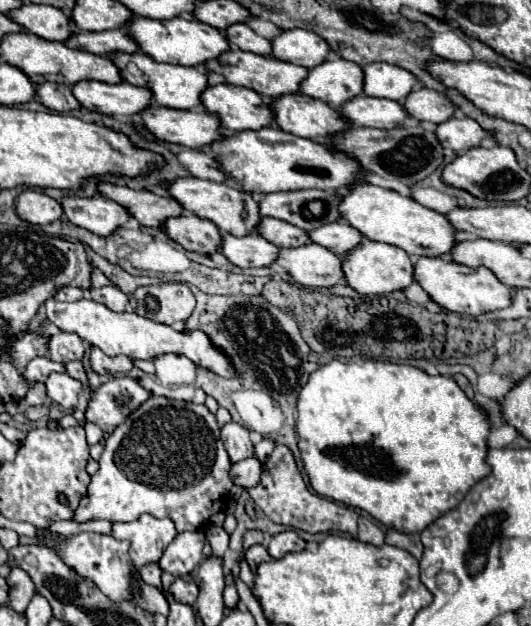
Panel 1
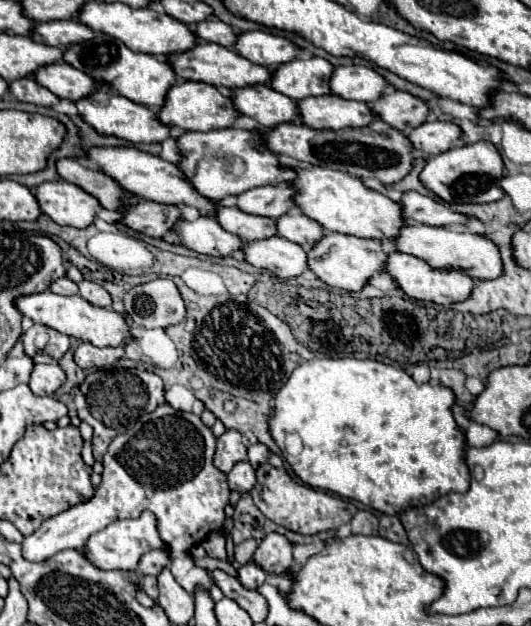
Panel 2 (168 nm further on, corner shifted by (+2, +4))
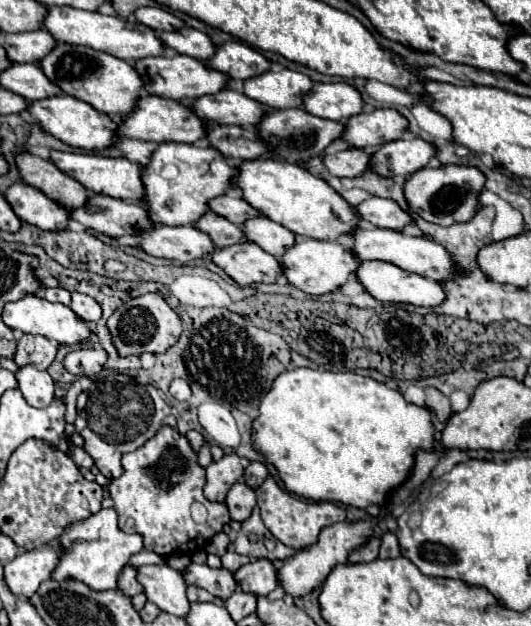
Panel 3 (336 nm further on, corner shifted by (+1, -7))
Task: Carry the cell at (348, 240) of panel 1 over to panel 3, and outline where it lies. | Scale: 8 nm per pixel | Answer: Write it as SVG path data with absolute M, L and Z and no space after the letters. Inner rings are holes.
M257 215L247 219L243 225L243 237L251 243L257 243L261 249L265 249L267 253L271 253L273 257L283 255L283 251L287 251L287 247L291 247L291 243L295 243L293 233L287 231L285 227L279 227L279 223L271 223L271 219Z

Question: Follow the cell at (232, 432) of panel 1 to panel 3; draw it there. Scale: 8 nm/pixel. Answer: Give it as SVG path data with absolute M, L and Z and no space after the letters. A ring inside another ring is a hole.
M231 453L231 455L225 455L221 461L215 461L211 463L207 469L205 469L205 477L207 477L207 483L205 483L205 497L209 501L225 501L225 495L227 491L231 489L233 483L241 481L243 479L243 467L241 467L241 459Z

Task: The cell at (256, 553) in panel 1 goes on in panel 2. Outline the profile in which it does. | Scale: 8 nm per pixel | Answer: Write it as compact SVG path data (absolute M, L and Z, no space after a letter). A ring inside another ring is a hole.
M254 560L248 562L248 564L244 564L244 566L240 566L240 568L238 568L238 574L240 574L240 582L242 582L248 590L254 590L256 586L264 584L264 582L266 582L266 576L268 576Z

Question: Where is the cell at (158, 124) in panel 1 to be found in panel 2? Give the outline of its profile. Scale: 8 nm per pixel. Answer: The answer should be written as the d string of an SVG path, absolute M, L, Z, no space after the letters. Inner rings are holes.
M98 90L94 92L90 98L76 102L78 104L78 112L80 116L94 126L94 130L98 130L100 134L112 134L118 136L122 140L128 142L164 142L170 138L170 124L164 124L158 114L142 104L136 104L116 92L108 92L108 90Z

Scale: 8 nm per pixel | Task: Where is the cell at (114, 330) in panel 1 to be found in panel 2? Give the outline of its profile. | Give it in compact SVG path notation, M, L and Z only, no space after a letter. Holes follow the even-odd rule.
M46 290L46 292L18 298L16 306L24 316L30 316L36 324L44 324L48 328L54 328L54 330L66 334L66 336L72 336L72 338L78 338L84 342L92 342L98 348L124 346L134 338L132 330L122 314L118 314L112 308L94 306L88 300L84 300L82 296L62 296L62 294L54 294L54 292Z

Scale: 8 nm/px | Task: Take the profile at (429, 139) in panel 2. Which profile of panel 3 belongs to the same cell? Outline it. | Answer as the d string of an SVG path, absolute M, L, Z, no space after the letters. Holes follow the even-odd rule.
M406 131L401 139L379 147L375 153L371 153L369 169L379 177L395 177L395 175L407 177L423 169L427 161L435 157L435 147L414 136ZM411 136L413 139L410 139Z

